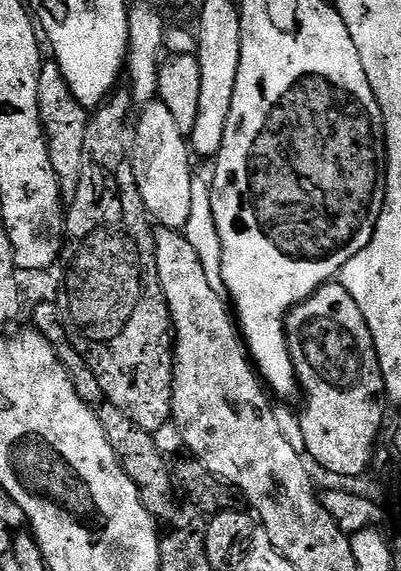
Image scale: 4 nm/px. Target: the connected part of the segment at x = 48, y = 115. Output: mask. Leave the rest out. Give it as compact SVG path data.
M54 61L44 62L41 69L37 85L37 101L39 116L43 122L43 134L47 137L49 157L53 161L55 176L59 179L59 194L63 196L64 204L70 205L77 197L77 189L83 176L83 154L89 111L79 103L59 64Z

